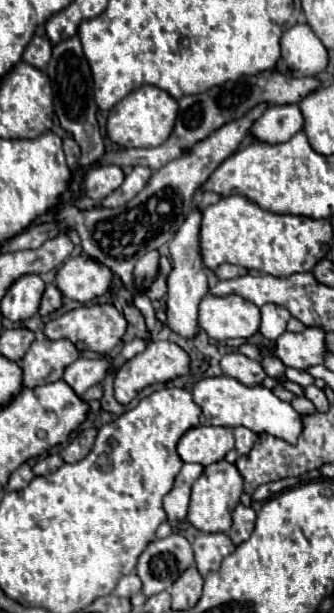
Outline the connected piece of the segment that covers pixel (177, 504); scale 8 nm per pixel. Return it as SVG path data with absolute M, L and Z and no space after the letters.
M184 464L180 474L174 480L172 490L164 496L164 510L168 514L168 520L184 520L188 512L188 502L190 502L190 488L194 480L202 474L204 466L202 464Z

